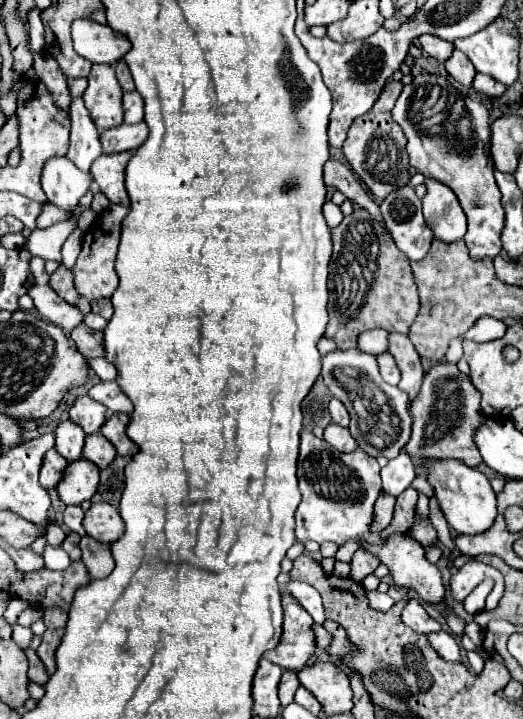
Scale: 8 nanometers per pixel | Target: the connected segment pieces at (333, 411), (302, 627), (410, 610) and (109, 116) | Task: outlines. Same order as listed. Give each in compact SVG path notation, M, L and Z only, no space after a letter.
M332 398L330 404L328 404L328 412L332 416L332 422L334 424L340 424L340 426L348 426L350 418L348 418L348 412L344 408L344 404L338 400L338 398Z
M282 594L282 608L284 608L284 630L280 644L266 652L264 658L282 666L284 670L300 672L308 660L316 652L316 636L310 624L310 616L298 602L294 602L292 594Z
M410 600L404 610L402 610L402 622L406 626L410 626L412 630L416 632L422 632L422 634L428 634L428 632L438 632L440 630L440 624L428 616L428 612L420 606L418 600Z
M94 64L88 74L84 104L100 130L122 124L122 88L114 76L114 66Z

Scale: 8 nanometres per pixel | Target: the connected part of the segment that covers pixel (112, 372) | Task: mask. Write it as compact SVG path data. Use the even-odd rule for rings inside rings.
M92 358L92 360L88 360L88 366L100 376L100 380L114 380L116 378L116 368L106 358Z

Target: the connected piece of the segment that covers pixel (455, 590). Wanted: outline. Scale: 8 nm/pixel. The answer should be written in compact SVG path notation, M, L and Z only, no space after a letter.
M468 560L456 572L456 576L452 576L452 580L450 580L450 594L452 594L452 598L462 602L486 578L492 578L496 582L496 588L500 588L500 598L502 598L502 592L504 592L504 578L502 578L502 574L496 568L492 568L492 566L484 564L484 562L478 562L478 560Z

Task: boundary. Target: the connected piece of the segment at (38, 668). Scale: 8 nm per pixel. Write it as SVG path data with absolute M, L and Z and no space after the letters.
M30 648L24 650L26 656L28 656L28 662L30 662L30 668L28 668L28 678L36 684L46 684L48 676L46 676L46 670L44 670L44 664L42 660L36 656L36 652Z

